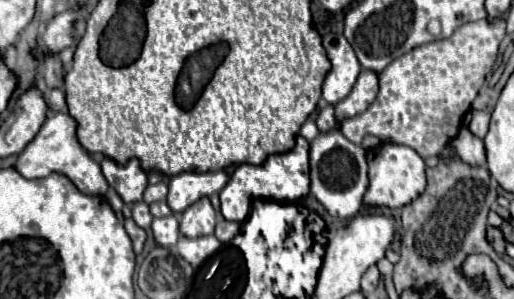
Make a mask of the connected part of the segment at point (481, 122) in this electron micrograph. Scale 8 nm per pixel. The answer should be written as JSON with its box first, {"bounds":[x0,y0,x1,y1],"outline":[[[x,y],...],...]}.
{"bounds":[468,111,490,139],"outline":[[[472,111],[472,121],[470,121],[468,129],[476,137],[484,139],[486,133],[488,133],[488,123],[490,123],[490,111]]]}

